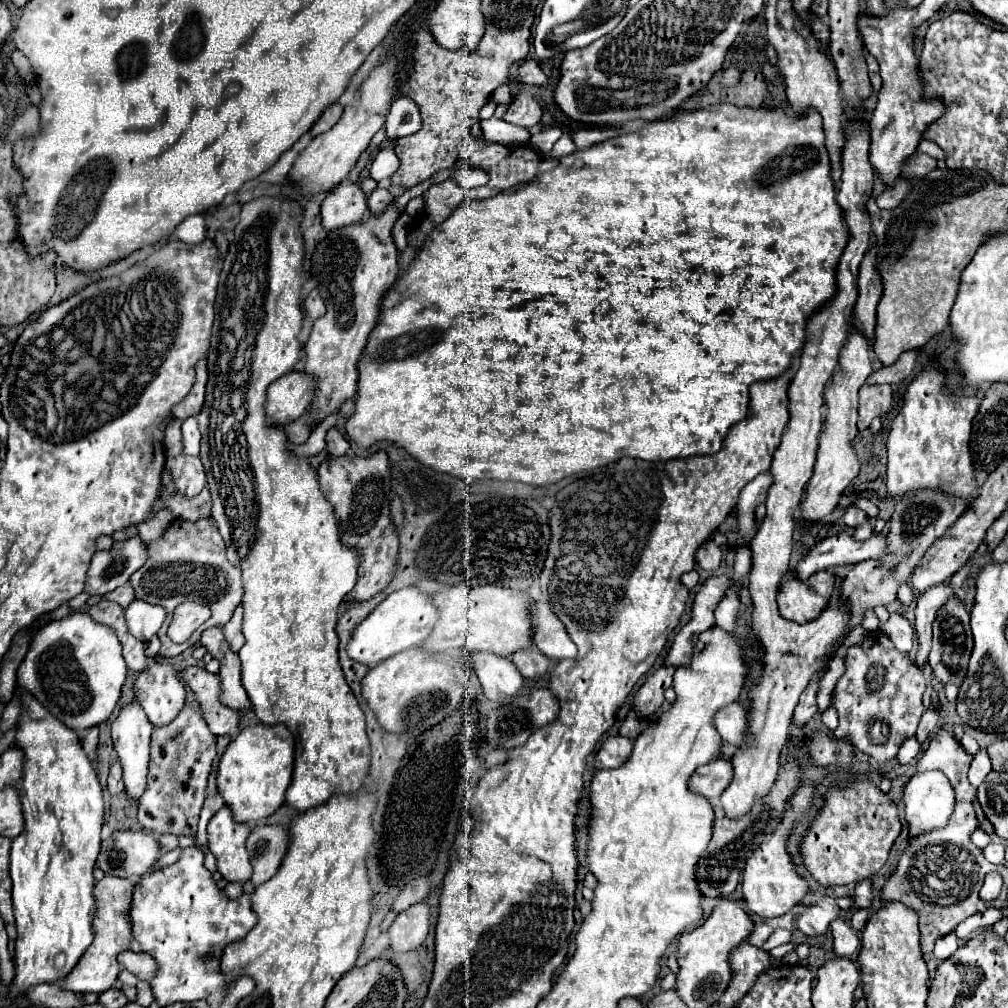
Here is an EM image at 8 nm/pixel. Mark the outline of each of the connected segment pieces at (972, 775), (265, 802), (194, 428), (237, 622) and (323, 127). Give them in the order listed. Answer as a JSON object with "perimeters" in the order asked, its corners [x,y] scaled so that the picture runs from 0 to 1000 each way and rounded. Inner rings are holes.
{"perimeters":[[[[970,744],[966,748],[966,754],[964,754],[964,760],[962,760],[962,766],[960,766],[960,774],[966,782],[970,782],[976,772],[980,770],[980,766],[984,766],[984,760],[982,760],[982,750],[978,748],[978,744]]],[[[254,718],[242,722],[234,734],[230,734],[218,752],[216,760],[216,784],[222,796],[230,802],[236,815],[248,817],[272,808],[280,796],[292,764],[292,728],[284,718],[262,720]]],[[[192,413],[181,419],[181,435],[183,435],[183,450],[198,448],[198,427],[196,427],[196,417]]],[[[236,601],[230,609],[230,613],[222,619],[222,631],[230,643],[230,647],[236,647],[242,639],[242,631],[240,631],[240,601]]],[[[337,101],[327,103],[327,105],[319,111],[319,115],[312,121],[312,125],[308,127],[308,135],[315,135],[315,133],[323,131],[325,127],[329,127],[329,125],[333,123],[333,119],[337,117],[337,111],[339,111],[339,103],[337,103]]]]}

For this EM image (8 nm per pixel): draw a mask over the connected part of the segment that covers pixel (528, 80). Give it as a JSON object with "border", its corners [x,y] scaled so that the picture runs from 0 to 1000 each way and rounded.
{"border":[[[520,60],[514,69],[514,77],[520,83],[528,83],[528,85],[542,85],[544,83],[544,75],[536,67],[534,60]]]}

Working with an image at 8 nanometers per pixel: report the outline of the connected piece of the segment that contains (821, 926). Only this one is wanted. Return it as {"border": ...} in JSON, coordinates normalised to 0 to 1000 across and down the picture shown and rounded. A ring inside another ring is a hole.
{"border":[[[829,897],[825,899],[802,899],[796,909],[792,909],[790,919],[796,923],[800,929],[815,929],[823,923],[825,913],[833,909],[833,901]]]}

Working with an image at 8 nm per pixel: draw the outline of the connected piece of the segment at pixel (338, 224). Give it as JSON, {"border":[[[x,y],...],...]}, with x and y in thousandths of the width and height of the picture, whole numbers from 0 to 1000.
{"border":[[[341,181],[331,190],[325,190],[317,204],[317,214],[323,230],[361,220],[365,214],[363,194],[359,192],[355,183]]]}

